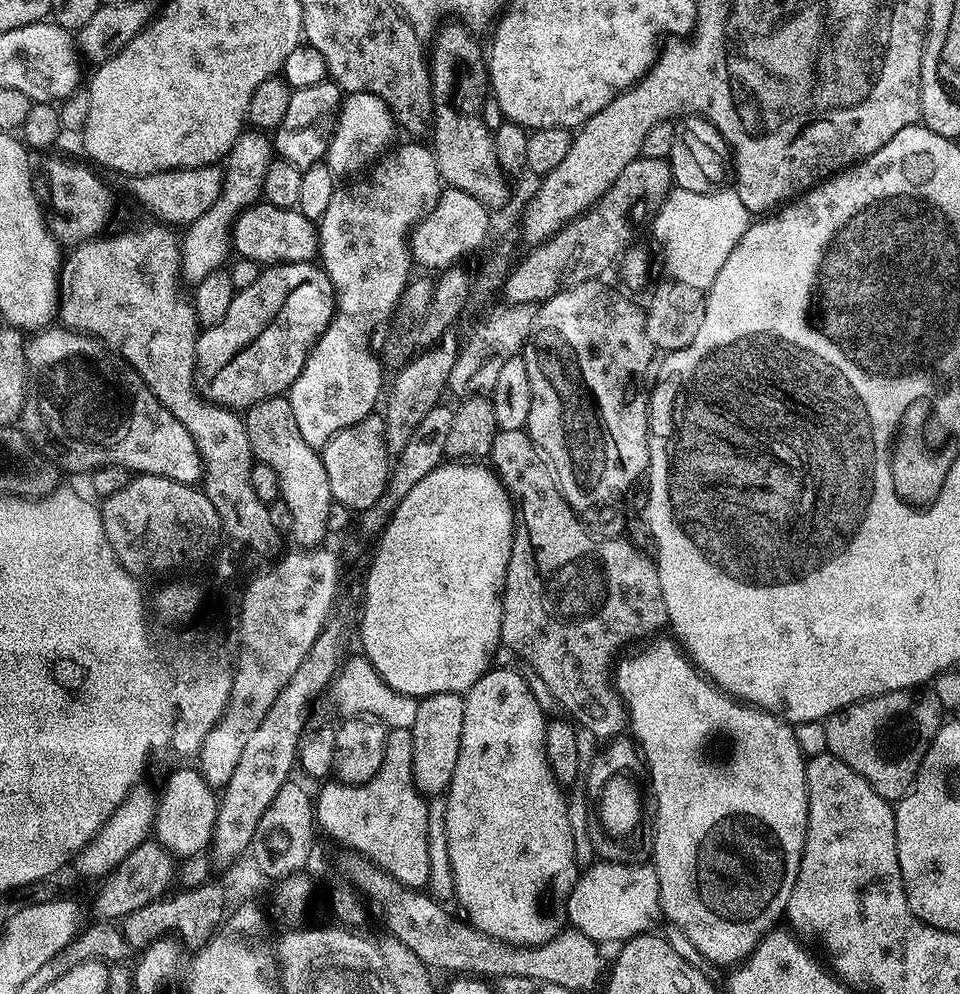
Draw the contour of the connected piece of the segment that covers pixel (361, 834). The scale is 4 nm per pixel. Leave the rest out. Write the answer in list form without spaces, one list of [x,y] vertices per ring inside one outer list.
[[[389,728],[385,738],[385,753],[378,772],[365,784],[356,787],[335,786],[324,788],[314,796],[314,819],[347,849],[368,857],[378,868],[389,872],[405,888],[423,889],[430,872],[430,854],[426,846],[428,837],[428,800],[416,789],[412,766],[414,764],[414,738],[411,728]]]

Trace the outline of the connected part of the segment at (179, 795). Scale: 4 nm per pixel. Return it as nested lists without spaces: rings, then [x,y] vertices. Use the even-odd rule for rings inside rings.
[[[195,767],[174,771],[167,778],[157,799],[156,820],[153,824],[157,843],[163,845],[169,855],[182,860],[203,853],[212,838],[218,803],[215,791]]]

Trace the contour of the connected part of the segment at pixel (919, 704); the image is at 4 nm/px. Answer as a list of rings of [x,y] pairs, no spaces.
[[[901,690],[871,696],[823,721],[826,746],[850,770],[862,774],[882,799],[896,802],[916,781],[922,758],[940,729],[940,714],[942,707],[932,690]]]

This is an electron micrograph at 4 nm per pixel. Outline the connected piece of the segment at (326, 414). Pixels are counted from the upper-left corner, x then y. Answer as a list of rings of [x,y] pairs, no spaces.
[[[427,143],[424,144],[393,147],[387,155],[377,159],[367,169],[368,177],[365,180],[353,179],[348,182],[353,184],[348,184],[345,188],[344,185],[337,187],[336,193],[330,198],[330,206],[326,206],[326,214],[318,222],[318,260],[330,278],[332,289],[336,291],[336,315],[329,322],[328,329],[316,339],[304,369],[286,393],[290,406],[294,409],[294,422],[302,439],[306,441],[306,446],[311,448],[323,450],[330,438],[334,438],[334,434],[373,415],[381,403],[386,388],[385,369],[377,353],[368,349],[368,339],[384,312],[385,316],[391,313],[404,293],[410,279],[408,271],[414,268],[408,239],[410,231],[417,221],[431,212],[442,191],[436,153]]]

